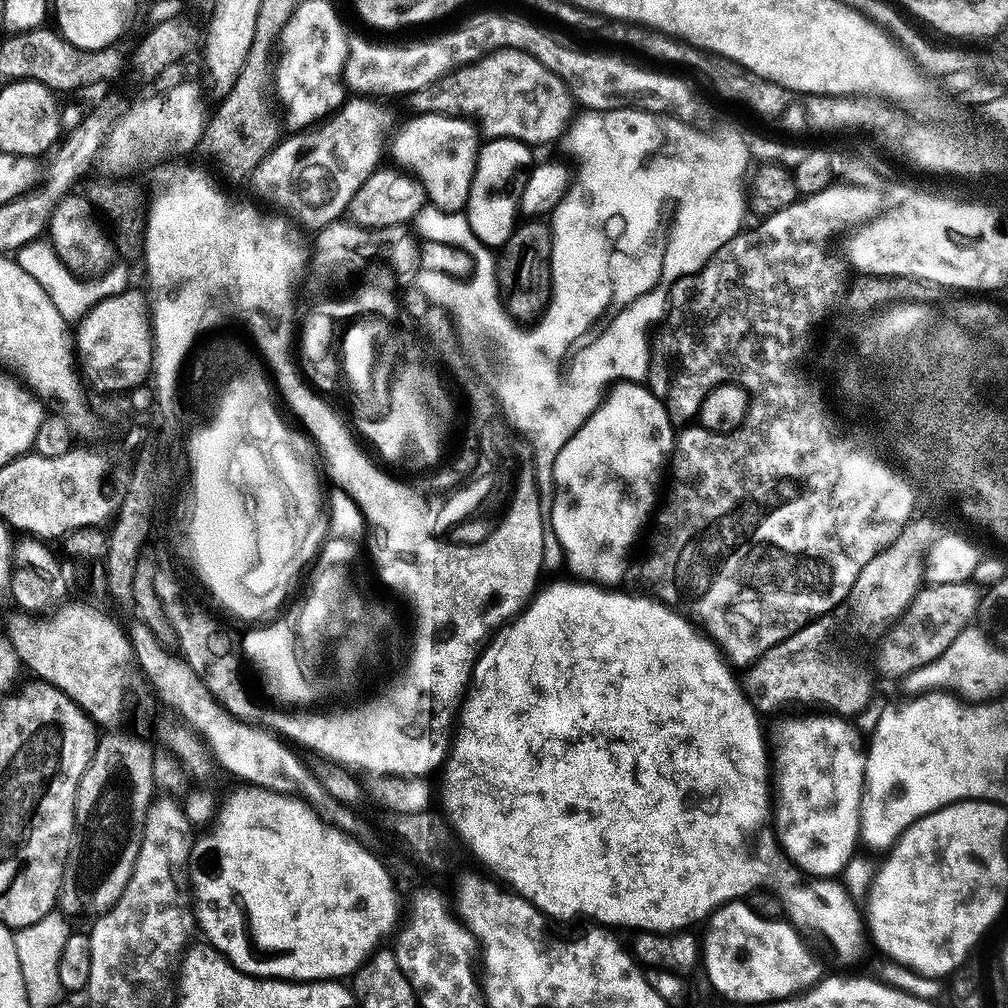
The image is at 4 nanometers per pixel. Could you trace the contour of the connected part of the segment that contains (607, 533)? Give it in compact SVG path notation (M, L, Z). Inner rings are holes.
M617 382L607 389L599 406L585 418L582 426L564 441L561 448L555 449L552 480L556 486L550 532L556 535L564 551L564 560L576 575L573 577L597 586L619 585L616 583L624 576L628 551L657 507L656 487L660 484L660 471L663 468L665 471L666 457L673 448L674 429L665 401L659 400L651 387L643 383Z

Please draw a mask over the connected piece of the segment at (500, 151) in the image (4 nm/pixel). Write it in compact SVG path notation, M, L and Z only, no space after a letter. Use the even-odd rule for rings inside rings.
M488 138L479 145L475 155L472 184L469 186L466 215L474 235L482 243L489 246L507 245L510 237L510 230L508 230L508 183L520 171L523 173L533 163L532 152L533 149L520 140Z

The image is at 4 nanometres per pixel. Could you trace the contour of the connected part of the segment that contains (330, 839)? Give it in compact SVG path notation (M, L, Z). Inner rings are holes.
M240 786L242 788L236 788L224 801L222 799L219 801L218 807L215 809L214 815L211 817L210 823L207 825L206 830L208 833L205 836L196 836L194 843L192 845L191 852L189 854L188 860L188 879L190 881L190 896L194 901L194 920L200 928L204 931L203 939L207 943L211 944L213 948L217 948L232 965L239 970L239 972L245 972L247 976L263 976L270 980L291 980L293 982L303 982L306 980L336 980L337 978L344 978L340 976L351 977L355 973L356 969L360 967L361 964L367 961L368 957L372 955L373 952L377 951L381 947L384 935L391 933L393 929L397 927L398 916L396 920L396 888L392 885L392 880L394 880L393 873L389 871L386 867L384 869L384 864L379 860L377 853L368 848L364 848L360 844L360 841L349 836L345 832L341 832L334 825L328 823L316 812L315 808L308 803L307 800L301 798L296 794L289 794L286 792L275 792L273 789L260 788L253 786Z

